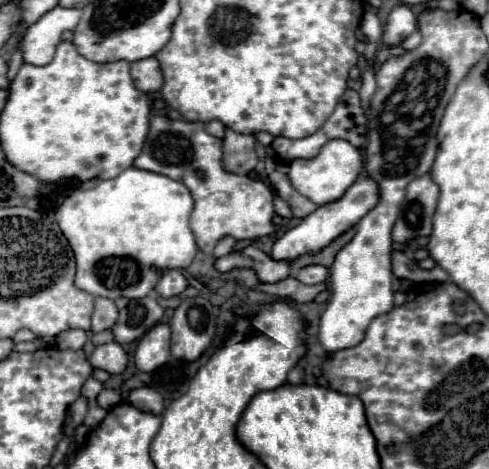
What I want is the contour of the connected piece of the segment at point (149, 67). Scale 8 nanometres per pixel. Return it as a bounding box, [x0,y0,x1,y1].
[130,58,162,92]

